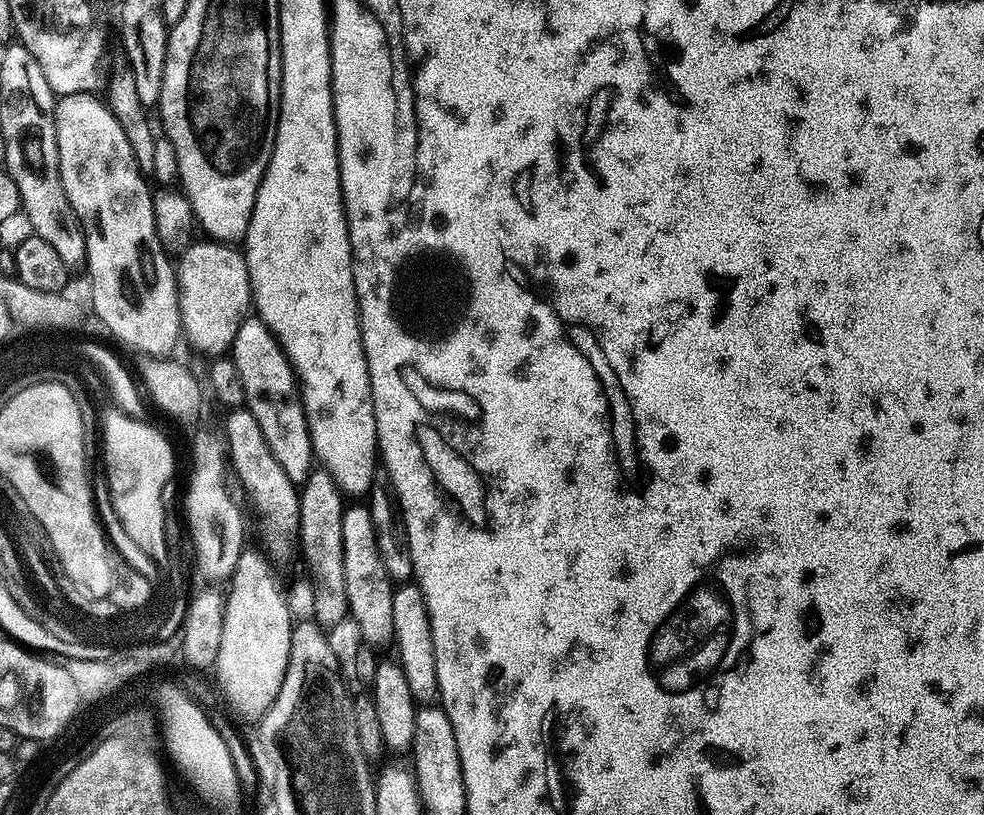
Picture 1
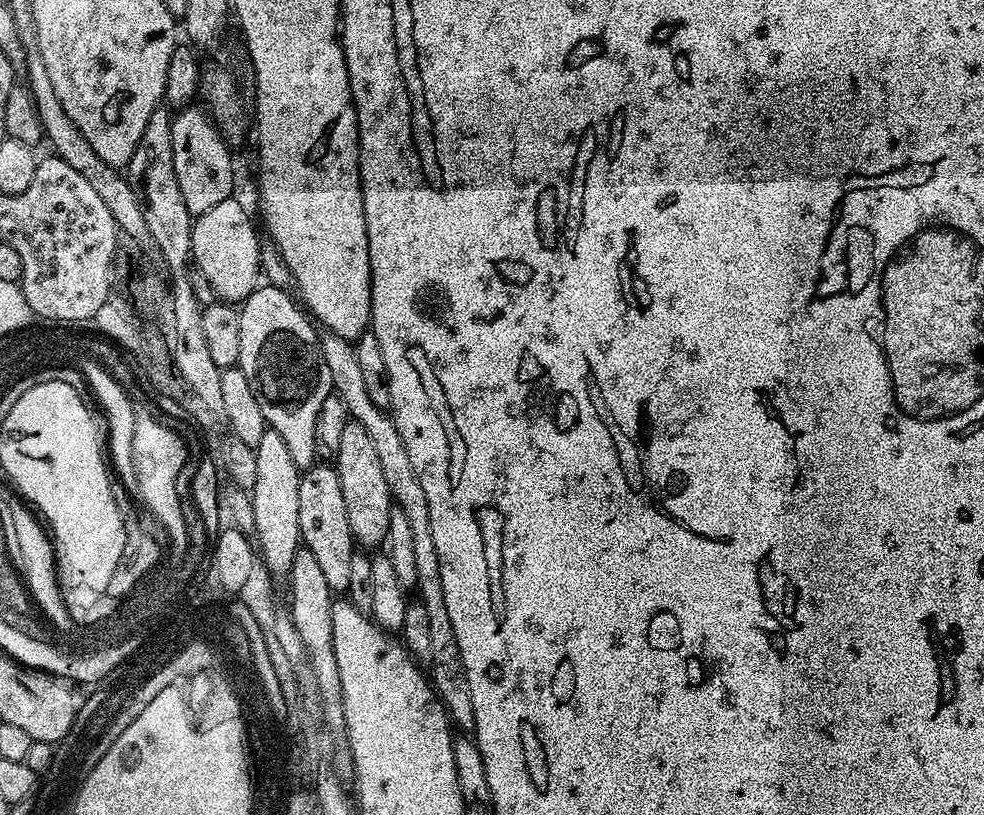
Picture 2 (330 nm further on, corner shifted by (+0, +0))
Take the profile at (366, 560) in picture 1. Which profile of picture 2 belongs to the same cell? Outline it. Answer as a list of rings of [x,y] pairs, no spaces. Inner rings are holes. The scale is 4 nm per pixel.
[[[349,422],[346,430],[342,430],[334,467],[342,482],[342,499],[346,501],[346,518],[350,518],[353,541],[364,550],[371,550],[370,548],[376,548],[379,544],[381,547],[388,538],[390,514],[394,505],[386,486],[386,478],[382,475],[378,453],[374,450],[374,441],[361,424]]]

